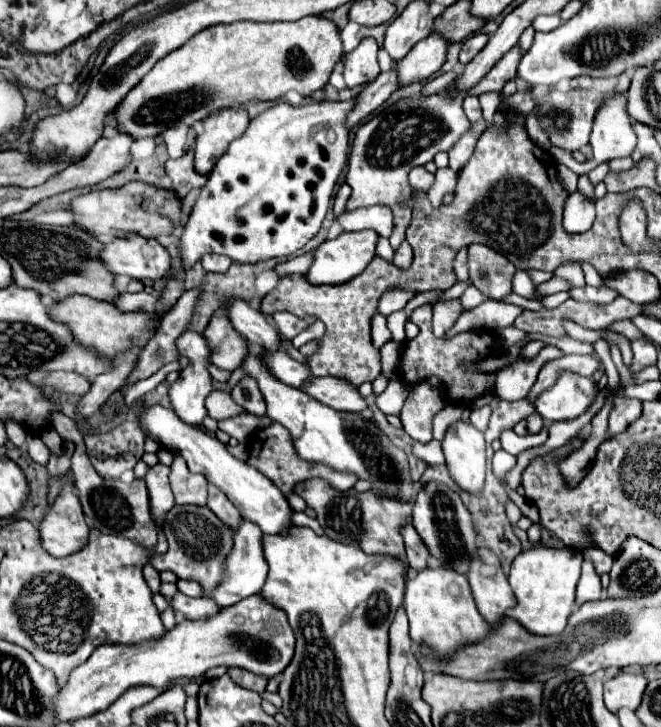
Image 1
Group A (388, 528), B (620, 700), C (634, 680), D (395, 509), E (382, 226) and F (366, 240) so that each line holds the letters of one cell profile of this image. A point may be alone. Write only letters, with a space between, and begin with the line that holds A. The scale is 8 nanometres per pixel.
A D
B C
E
F

